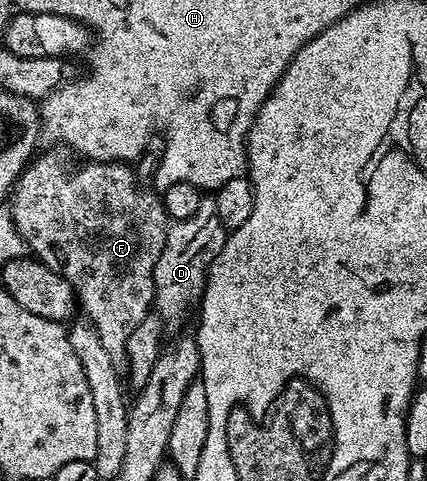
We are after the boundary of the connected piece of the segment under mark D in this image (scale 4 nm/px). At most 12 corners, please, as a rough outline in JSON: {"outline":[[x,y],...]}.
{"outline":[[213,197],[166,231],[153,309],[178,326],[224,248]]}

